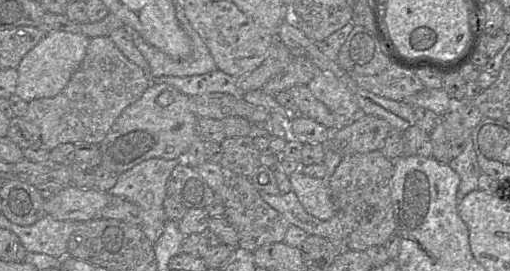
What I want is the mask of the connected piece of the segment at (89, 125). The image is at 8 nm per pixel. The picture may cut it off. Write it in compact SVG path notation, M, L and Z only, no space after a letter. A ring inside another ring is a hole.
M109 37L90 39L85 57L62 92L28 103L24 119L32 137L31 149L48 152L61 144L99 145L126 107L144 94L152 80L129 61Z

